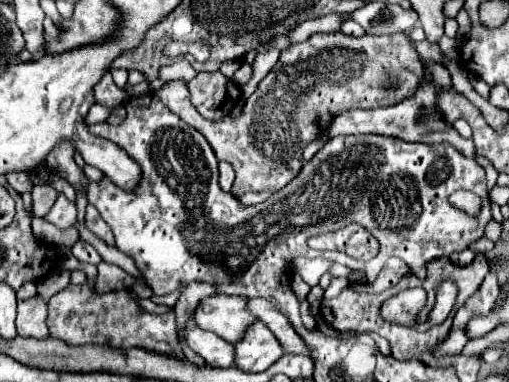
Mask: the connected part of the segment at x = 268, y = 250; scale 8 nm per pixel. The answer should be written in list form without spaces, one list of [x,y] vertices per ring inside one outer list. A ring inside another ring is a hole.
[[[145,92],[145,94],[131,96],[131,100],[127,102],[125,108],[127,108],[127,118],[125,118],[119,126],[111,126],[111,124],[107,124],[107,122],[99,122],[99,124],[91,124],[91,126],[89,126],[89,132],[95,134],[95,136],[103,136],[103,138],[107,138],[107,140],[119,144],[131,158],[135,158],[135,162],[137,162],[139,168],[141,168],[141,180],[139,180],[139,184],[137,184],[131,192],[127,192],[127,190],[119,188],[117,184],[113,184],[109,178],[103,178],[103,180],[99,180],[97,184],[89,184],[87,200],[89,200],[89,204],[93,204],[93,206],[99,210],[101,218],[111,226],[111,230],[113,230],[113,234],[115,234],[115,244],[117,244],[117,248],[135,260],[135,266],[137,266],[137,268],[141,270],[141,274],[147,278],[147,282],[149,282],[149,286],[153,288],[155,294],[169,294],[169,292],[175,292],[175,290],[179,290],[179,286],[187,286],[191,280],[209,282],[209,284],[213,284],[221,294],[247,296],[247,298],[269,298],[271,304],[273,304],[273,306],[275,306],[275,308],[277,308],[277,310],[279,310],[279,312],[293,324],[295,332],[301,332],[305,326],[303,326],[303,322],[301,322],[301,314],[299,314],[299,300],[293,296],[293,290],[289,288],[289,266],[291,266],[291,262],[293,262],[295,258],[299,258],[299,256],[307,256],[307,258],[311,258],[311,256],[309,256],[311,250],[309,250],[309,246],[307,246],[307,240],[309,240],[311,236],[317,236],[317,234],[323,234],[323,232],[339,230],[339,228],[343,228],[343,226],[347,226],[347,224],[351,224],[351,222],[361,224],[361,226],[363,226],[371,236],[375,236],[377,242],[379,242],[379,254],[377,254],[373,260],[369,260],[369,262],[357,262],[357,260],[351,260],[351,258],[347,258],[347,256],[343,256],[343,254],[335,254],[335,252],[313,252],[313,254],[315,254],[315,256],[323,256],[323,258],[327,258],[327,260],[331,260],[331,262],[339,262],[339,264],[343,264],[343,266],[349,266],[351,270],[359,270],[359,272],[363,272],[363,274],[367,276],[367,282],[373,284],[375,278],[377,278],[377,274],[379,274],[379,270],[381,270],[383,264],[387,262],[387,258],[391,258],[391,256],[399,256],[399,258],[405,260],[407,266],[411,266],[417,274],[421,274],[421,272],[423,272],[423,264],[425,264],[427,260],[437,258],[437,256],[449,256],[451,252],[465,250],[465,248],[469,248],[469,244],[473,244],[473,242],[477,242],[479,238],[483,238],[483,234],[485,234],[485,226],[493,220],[493,216],[491,216],[491,202],[489,202],[489,196],[487,196],[485,170],[483,170],[475,160],[469,160],[467,156],[461,156],[461,152],[457,152],[457,148],[453,148],[451,144],[411,144],[411,142],[405,142],[405,140],[401,140],[401,138],[377,136],[377,134],[335,136],[335,138],[329,138],[329,140],[325,142],[325,146],[323,146],[323,148],[321,148],[321,150],[319,150],[307,164],[303,164],[301,172],[299,172],[299,174],[297,174],[285,188],[281,188],[281,192],[275,192],[275,194],[273,194],[269,200],[265,200],[263,204],[243,206],[233,194],[225,194],[225,192],[221,192],[218,183],[218,159],[215,158],[215,152],[213,152],[213,148],[209,146],[209,142],[205,140],[205,136],[201,136],[201,132],[197,132],[193,126],[189,126],[187,122],[183,122],[177,114],[173,114],[173,112],[171,112],[171,110],[157,98],[157,96],[155,96],[155,92]],[[455,190],[471,190],[471,192],[475,192],[477,196],[481,196],[481,199],[483,199],[481,214],[475,216],[475,218],[471,218],[471,216],[467,216],[465,212],[453,208],[453,206],[447,202],[447,196],[449,196],[451,192],[455,192]]]

